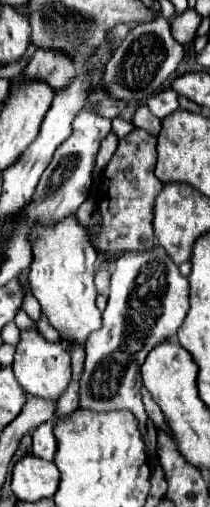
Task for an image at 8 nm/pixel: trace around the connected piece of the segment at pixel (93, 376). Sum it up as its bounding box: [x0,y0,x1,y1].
[79,245,189,463]

